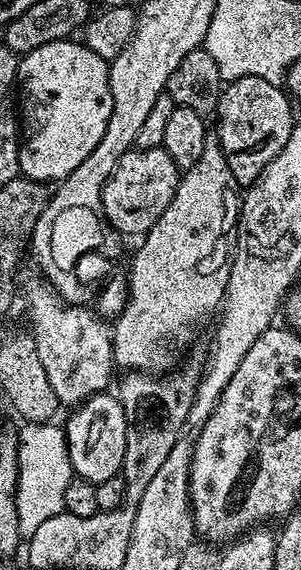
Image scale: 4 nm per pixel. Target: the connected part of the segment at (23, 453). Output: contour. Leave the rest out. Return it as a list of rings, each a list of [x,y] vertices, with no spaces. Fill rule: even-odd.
[[[57,422],[26,423],[22,432],[17,432],[18,441],[18,492],[16,493],[16,513],[18,514],[18,534],[29,537],[48,521],[64,511],[64,489],[68,481],[75,478],[68,457],[66,432]]]

